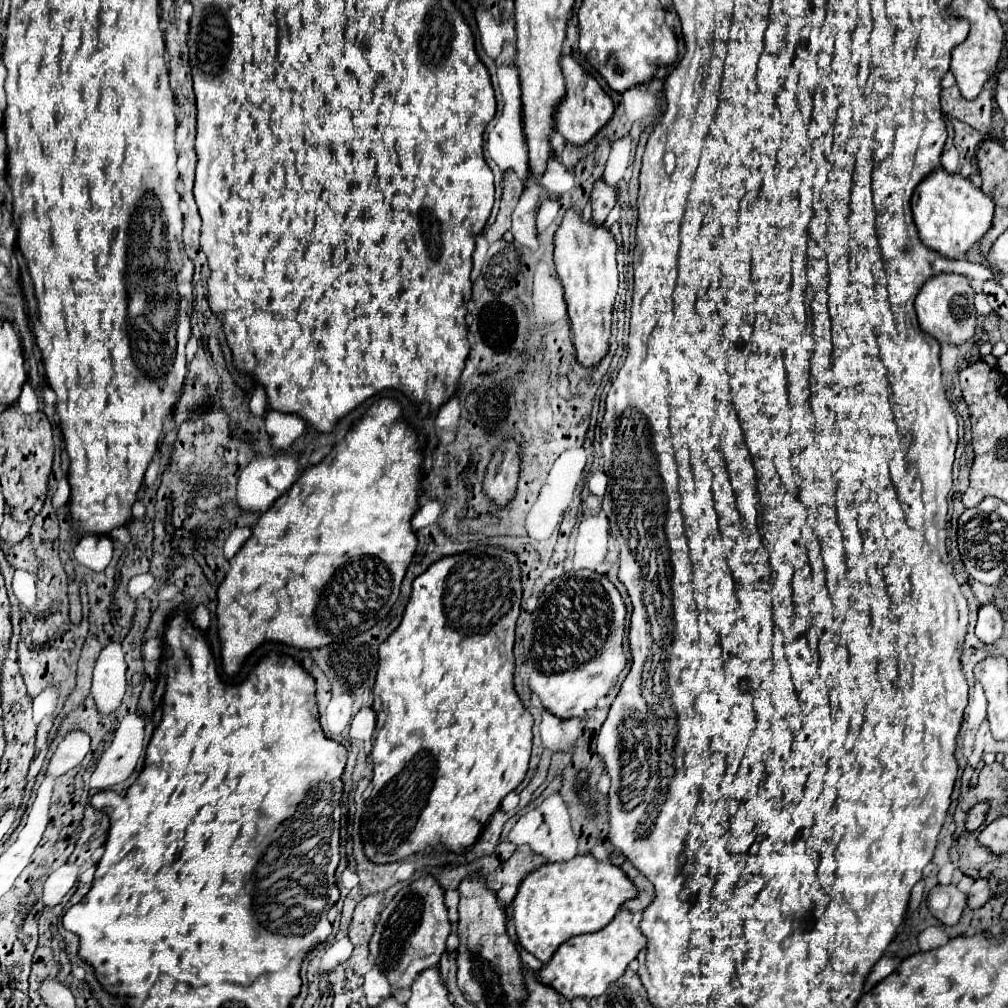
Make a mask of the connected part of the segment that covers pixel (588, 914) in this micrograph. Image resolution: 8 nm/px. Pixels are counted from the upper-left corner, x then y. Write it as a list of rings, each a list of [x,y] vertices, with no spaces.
[[[579,854],[569,862],[543,864],[519,884],[513,900],[519,946],[541,962],[549,962],[559,944],[577,934],[601,930],[613,920],[621,904],[635,896],[637,888],[621,868],[611,862],[599,862],[591,854]]]

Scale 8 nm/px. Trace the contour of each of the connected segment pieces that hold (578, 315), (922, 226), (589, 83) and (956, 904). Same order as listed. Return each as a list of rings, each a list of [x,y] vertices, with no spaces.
[[[567,212],[555,234],[555,268],[565,288],[565,302],[571,318],[577,360],[585,368],[595,368],[609,352],[613,306],[617,296],[617,246],[605,226],[585,224],[579,214]]]
[[[937,168],[929,176],[925,176],[911,198],[913,220],[919,230],[921,242],[947,258],[965,254],[969,248],[979,244],[979,240],[991,228],[993,208],[995,204],[991,202],[991,196],[973,186],[969,178],[949,174],[945,168]]]
[[[563,56],[561,68],[563,68],[563,74],[565,74],[567,94],[565,94],[565,100],[559,104],[559,108],[555,112],[555,130],[559,134],[563,134],[567,138],[567,142],[571,142],[575,146],[583,146],[583,144],[591,142],[593,136],[611,120],[615,104],[609,98],[609,94],[603,92],[603,88],[597,84],[597,80],[593,76],[589,76],[575,62],[573,56]]]
[[[947,884],[947,886],[935,886],[929,896],[927,896],[927,906],[929,912],[945,926],[957,924],[961,918],[963,908],[967,906],[967,896],[957,890],[957,886]]]

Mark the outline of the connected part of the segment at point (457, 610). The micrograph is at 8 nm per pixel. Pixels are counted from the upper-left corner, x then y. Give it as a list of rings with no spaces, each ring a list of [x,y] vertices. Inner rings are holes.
[[[477,546],[475,550],[465,552],[463,556],[447,556],[447,560],[437,560],[435,564],[431,564],[431,568],[427,568],[421,576],[415,578],[413,594],[399,628],[379,646],[379,672],[373,688],[375,694],[373,710],[377,714],[377,726],[371,736],[373,790],[371,796],[365,800],[365,808],[361,814],[363,850],[373,864],[401,862],[411,854],[425,852],[429,846],[431,848],[443,846],[447,852],[461,854],[463,850],[477,842],[485,824],[489,822],[493,812],[501,806],[501,800],[523,782],[531,756],[533,716],[521,704],[517,692],[513,690],[513,670],[515,670],[513,642],[515,642],[515,622],[519,616],[519,602],[521,602],[521,574],[517,556],[497,546]]]

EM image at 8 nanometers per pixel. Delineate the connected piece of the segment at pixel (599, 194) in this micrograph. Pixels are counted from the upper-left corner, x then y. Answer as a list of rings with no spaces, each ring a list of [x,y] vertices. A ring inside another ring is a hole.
[[[599,180],[591,192],[591,204],[593,204],[593,224],[603,224],[611,208],[617,204],[617,192],[615,188],[607,186],[603,180]]]

